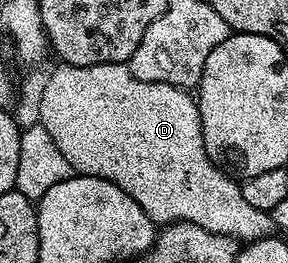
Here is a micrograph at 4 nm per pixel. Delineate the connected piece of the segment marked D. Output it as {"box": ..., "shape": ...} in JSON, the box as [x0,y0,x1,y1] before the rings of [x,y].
{"box":[39,62,272,240],"shape":[[[122,62],[93,64],[90,67],[59,64],[56,67],[56,70],[43,82],[43,95],[39,105],[39,122],[45,128],[45,132],[49,132],[49,136],[53,136],[53,144],[57,144],[57,148],[61,148],[61,156],[65,156],[65,160],[69,160],[71,169],[75,174],[88,174],[94,178],[104,178],[113,184],[117,184],[117,188],[121,188],[121,192],[133,196],[133,200],[137,200],[137,204],[141,204],[144,212],[159,224],[172,221],[192,222],[215,234],[229,234],[241,240],[266,238],[272,233],[270,213],[253,208],[253,204],[249,204],[249,200],[245,200],[240,183],[238,181],[235,183],[233,179],[226,178],[219,171],[222,169],[207,155],[207,150],[203,147],[203,129],[201,128],[199,103],[192,95],[191,98],[187,95],[190,93],[184,87],[137,80],[137,76],[133,76],[130,65]]]}

